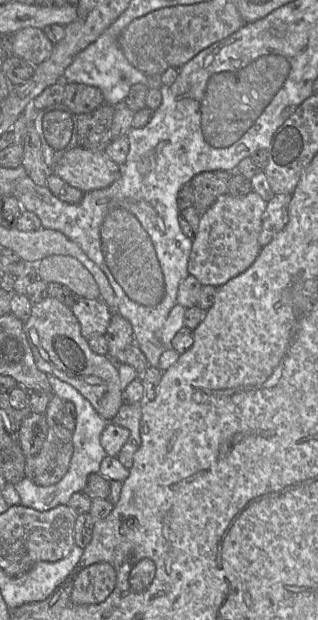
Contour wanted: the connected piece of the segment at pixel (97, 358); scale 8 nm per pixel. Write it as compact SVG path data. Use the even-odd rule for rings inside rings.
M48 296L32 305L30 318L24 323L24 332L37 368L73 386L104 420L112 422L123 404L118 365L107 355L91 350L71 309Z

